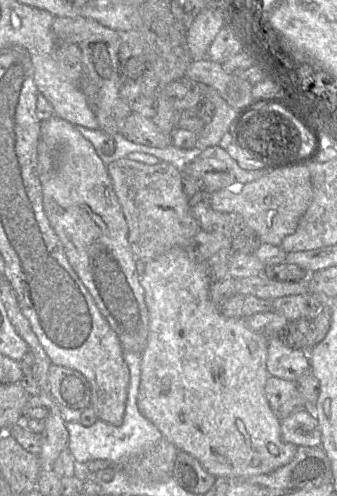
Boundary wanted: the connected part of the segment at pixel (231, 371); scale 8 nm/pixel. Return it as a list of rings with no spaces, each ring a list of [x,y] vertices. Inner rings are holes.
[[[173,247],[167,252],[145,264],[140,276],[140,284],[144,289],[145,303],[149,313],[149,330],[146,346],[141,353],[141,378],[137,398],[139,412],[152,422],[165,439],[174,444],[179,451],[184,451],[195,457],[204,469],[217,477],[222,476],[256,476],[267,474],[291,462],[298,446],[283,440],[281,420],[272,411],[265,394],[265,385],[270,376],[267,371],[268,339],[254,332],[245,323],[245,319],[224,316],[219,306],[210,297],[211,278],[206,264],[194,261],[186,247]]]

